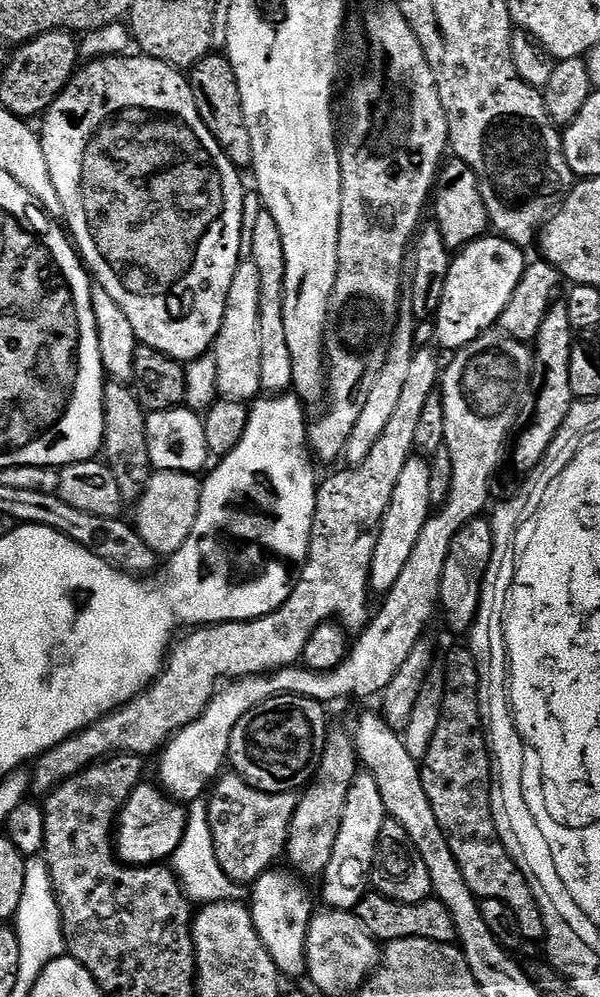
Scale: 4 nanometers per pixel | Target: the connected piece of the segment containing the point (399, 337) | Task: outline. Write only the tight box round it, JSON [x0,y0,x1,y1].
[343,303,418,466]

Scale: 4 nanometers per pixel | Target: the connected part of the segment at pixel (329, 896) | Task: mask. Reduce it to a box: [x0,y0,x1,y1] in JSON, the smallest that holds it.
[322,770,390,912]

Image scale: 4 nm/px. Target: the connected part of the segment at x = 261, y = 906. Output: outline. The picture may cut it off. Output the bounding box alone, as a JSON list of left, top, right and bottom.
[248,868,314,979]

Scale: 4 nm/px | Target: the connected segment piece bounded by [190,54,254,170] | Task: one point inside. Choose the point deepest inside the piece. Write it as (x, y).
(215, 89)

